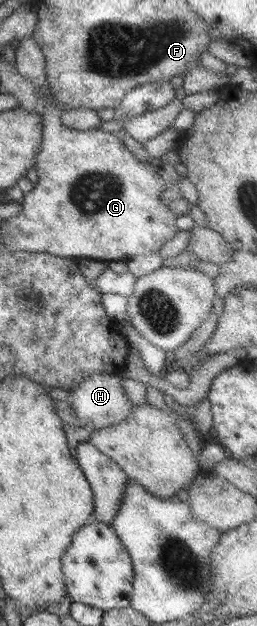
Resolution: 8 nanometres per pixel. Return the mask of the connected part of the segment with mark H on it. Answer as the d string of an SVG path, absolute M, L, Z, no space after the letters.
M92 373L86 375L76 387L69 391L70 398L67 403L72 407L75 417L78 419L78 425L90 426L94 430L122 422L133 407L123 395L120 383L125 382L121 374Z

